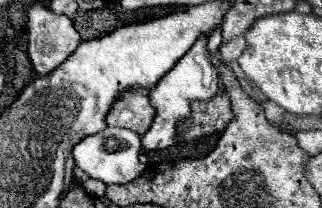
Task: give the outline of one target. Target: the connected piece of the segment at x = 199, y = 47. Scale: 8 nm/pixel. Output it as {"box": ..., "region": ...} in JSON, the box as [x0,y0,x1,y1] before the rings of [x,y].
{"box":[141,36,219,150],"region":[[[199,36],[199,40],[191,46],[191,50],[157,82],[155,88],[149,90],[151,106],[155,108],[155,120],[147,134],[141,136],[143,150],[163,150],[177,142],[177,132],[181,120],[191,118],[191,104],[195,100],[211,100],[219,92],[219,74],[211,62],[211,54],[207,50],[207,36]]]}

